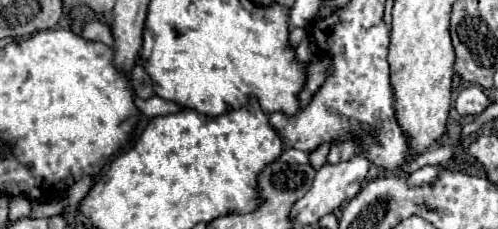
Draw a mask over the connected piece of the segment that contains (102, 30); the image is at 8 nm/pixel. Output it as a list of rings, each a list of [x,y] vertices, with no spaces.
[[[96,18],[92,22],[88,22],[82,30],[82,36],[86,40],[94,40],[94,42],[102,42],[106,46],[112,46],[114,44],[114,36],[112,36],[112,28],[110,24],[106,24],[106,20],[102,18]]]

